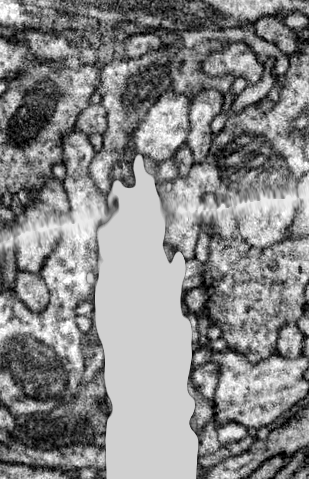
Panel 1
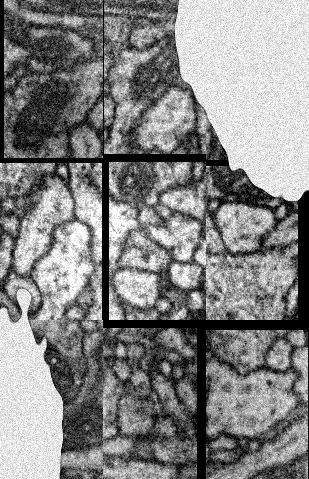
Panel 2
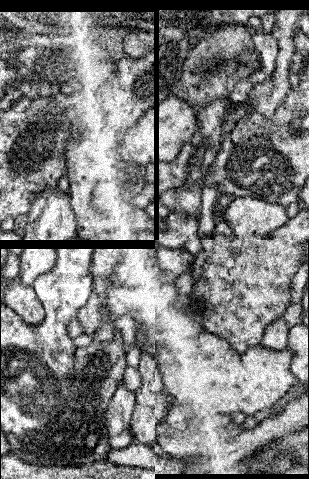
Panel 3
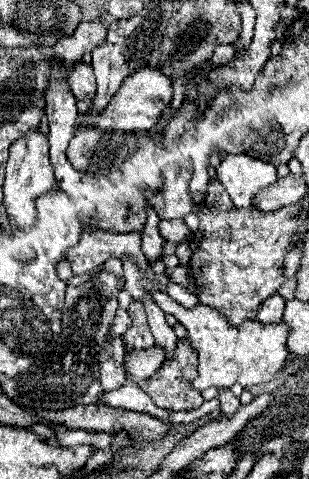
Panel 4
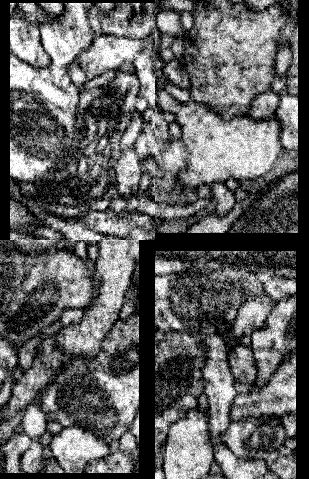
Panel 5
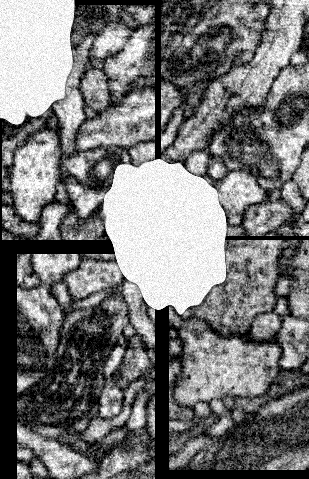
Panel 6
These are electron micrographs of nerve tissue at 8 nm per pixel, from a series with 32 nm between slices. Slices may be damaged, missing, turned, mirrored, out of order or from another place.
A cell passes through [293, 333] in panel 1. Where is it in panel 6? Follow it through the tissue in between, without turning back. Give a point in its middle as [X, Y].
[264, 329]

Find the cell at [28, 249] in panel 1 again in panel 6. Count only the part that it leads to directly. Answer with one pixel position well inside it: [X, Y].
[35, 172]

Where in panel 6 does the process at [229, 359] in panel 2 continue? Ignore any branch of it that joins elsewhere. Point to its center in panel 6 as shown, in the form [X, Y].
[235, 273]

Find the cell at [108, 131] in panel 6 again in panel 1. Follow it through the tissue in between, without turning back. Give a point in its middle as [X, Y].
[165, 130]

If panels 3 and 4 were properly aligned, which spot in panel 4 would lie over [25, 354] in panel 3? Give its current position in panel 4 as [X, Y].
[16, 295]

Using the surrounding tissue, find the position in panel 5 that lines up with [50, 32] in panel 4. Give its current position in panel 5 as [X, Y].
[209, 314]

